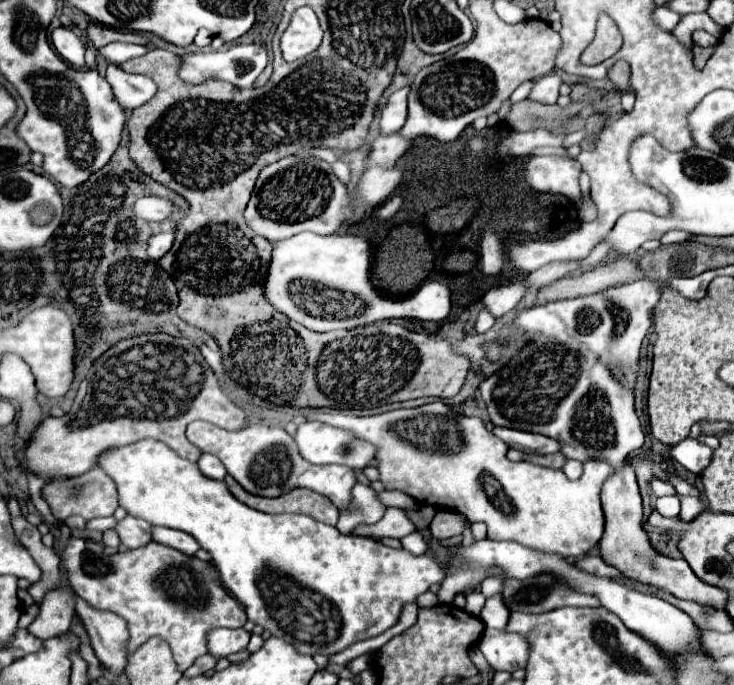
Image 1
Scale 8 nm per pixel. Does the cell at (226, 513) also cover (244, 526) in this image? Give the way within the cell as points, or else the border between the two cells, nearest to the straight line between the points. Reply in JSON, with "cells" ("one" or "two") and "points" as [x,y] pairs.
{"cells":"one","points":[[237,516]]}

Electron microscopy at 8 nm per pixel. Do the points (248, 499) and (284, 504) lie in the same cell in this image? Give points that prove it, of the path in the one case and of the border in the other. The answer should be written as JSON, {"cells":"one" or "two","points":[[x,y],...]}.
{"cells":"one","points":[[266,504]]}

